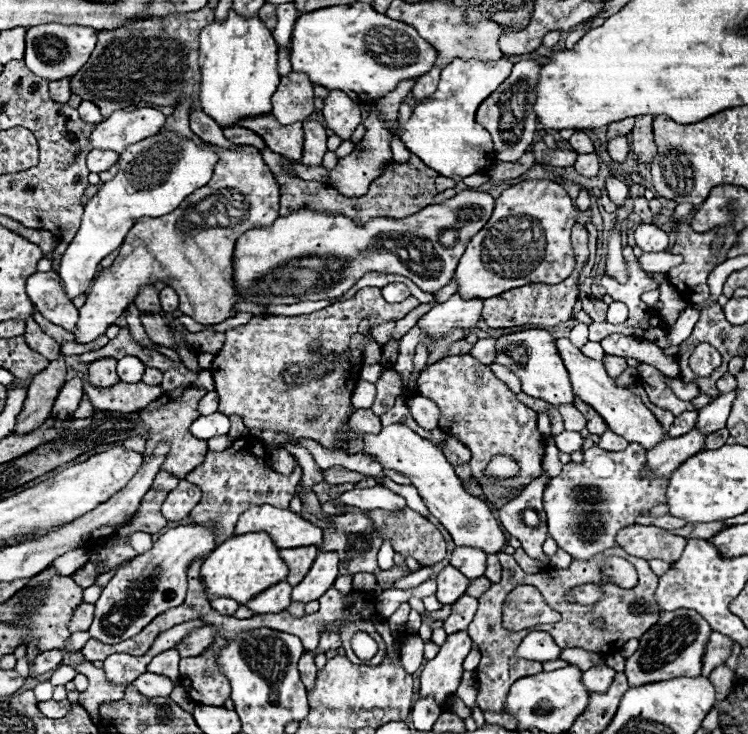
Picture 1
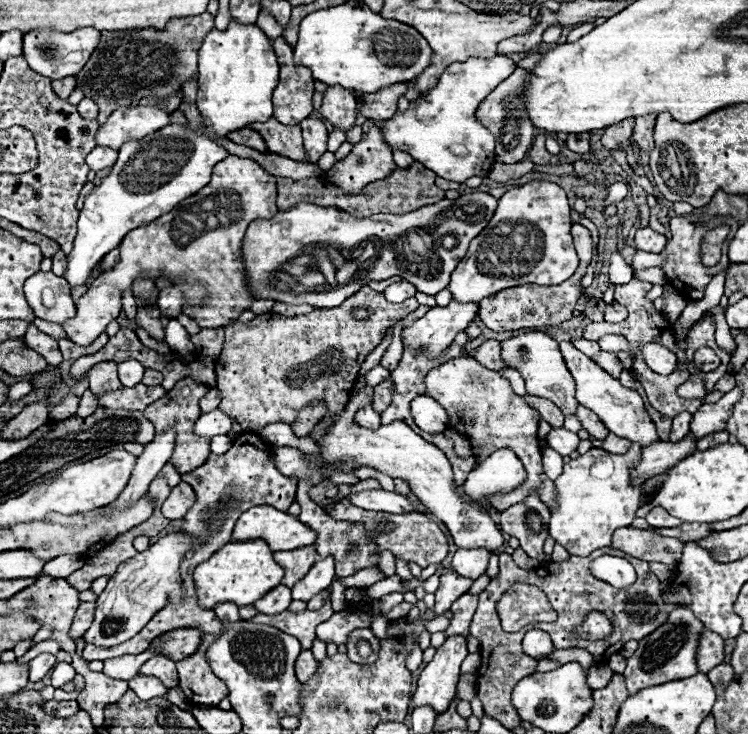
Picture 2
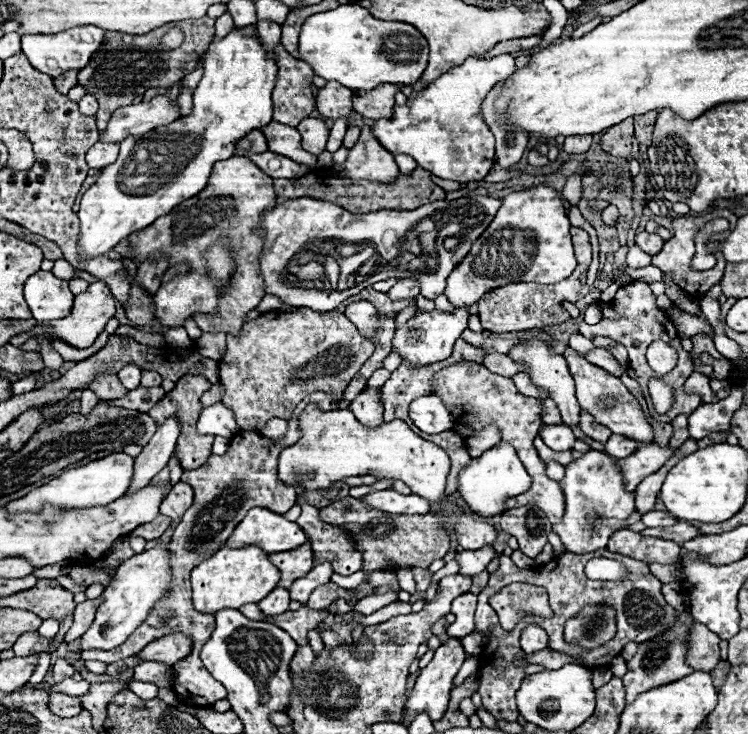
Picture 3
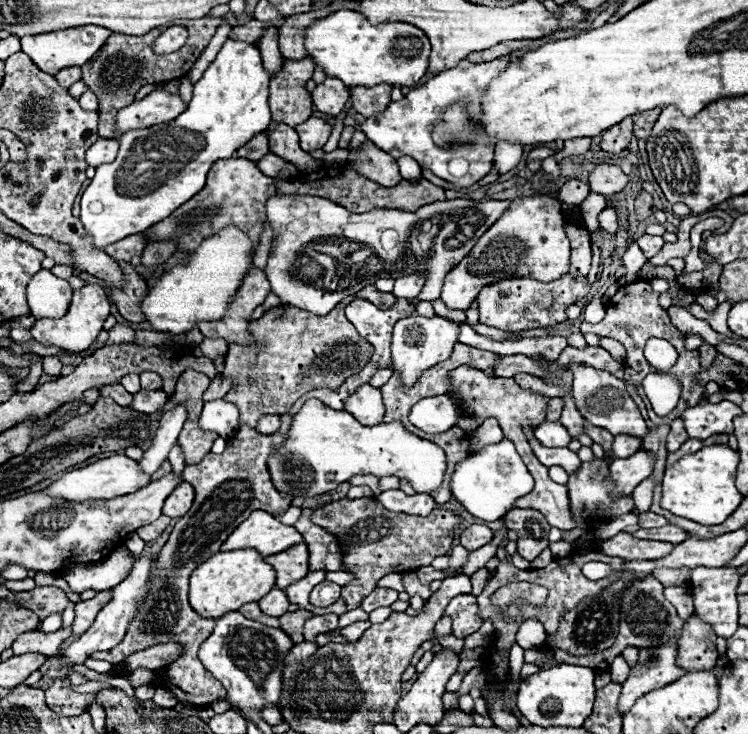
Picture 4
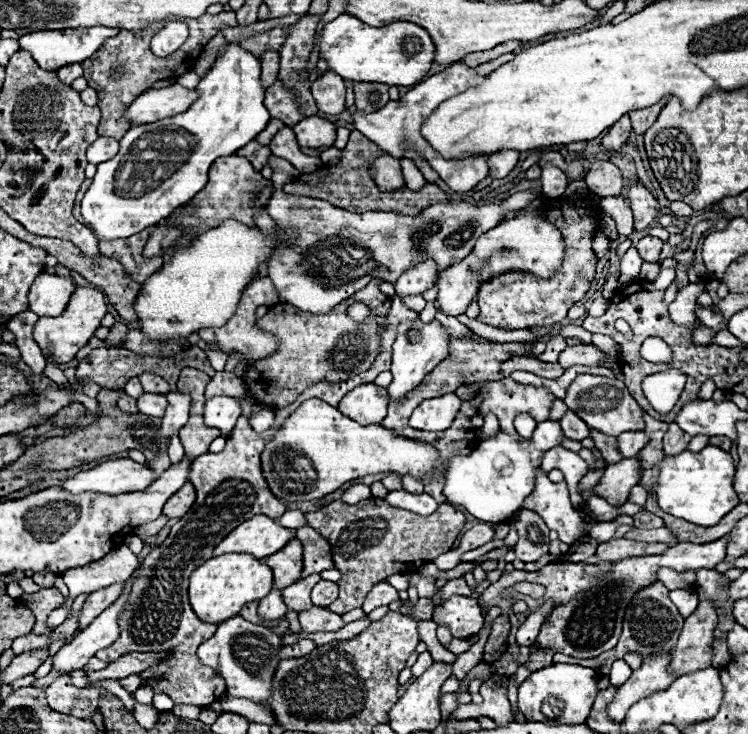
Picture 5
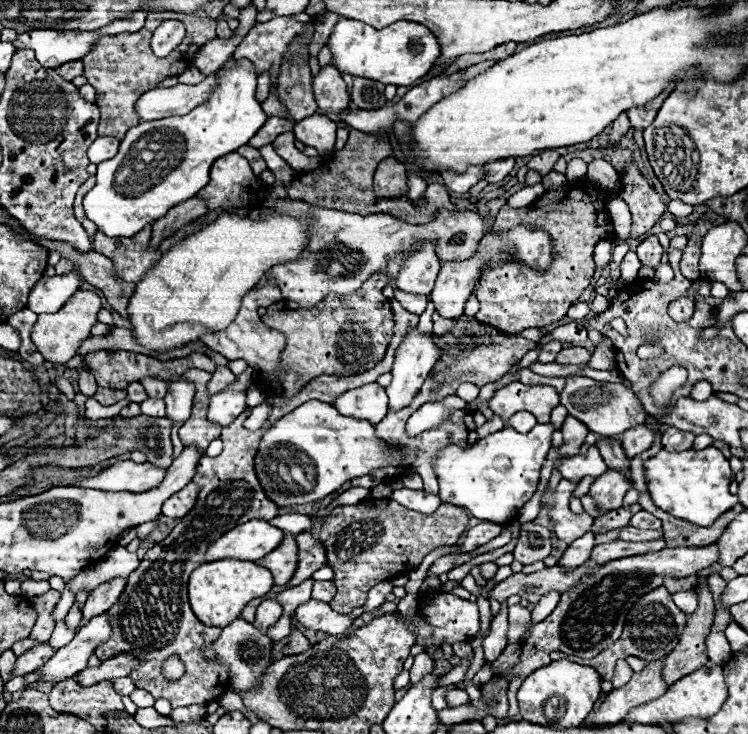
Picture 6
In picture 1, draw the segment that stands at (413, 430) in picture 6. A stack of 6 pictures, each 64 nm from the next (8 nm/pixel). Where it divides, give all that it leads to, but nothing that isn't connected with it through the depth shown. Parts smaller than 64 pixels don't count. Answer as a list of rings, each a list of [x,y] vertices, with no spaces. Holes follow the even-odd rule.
[[[412,396],[408,398],[408,410],[412,418],[422,426],[424,430],[434,430],[438,428],[438,408],[432,400],[424,396]]]

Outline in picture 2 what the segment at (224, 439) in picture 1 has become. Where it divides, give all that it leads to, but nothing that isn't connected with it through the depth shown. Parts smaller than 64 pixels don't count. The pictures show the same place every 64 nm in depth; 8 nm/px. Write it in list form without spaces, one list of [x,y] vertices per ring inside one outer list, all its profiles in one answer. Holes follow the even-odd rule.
[[[228,435],[213,436],[210,442],[210,449],[212,453],[223,454],[232,446],[232,440]]]

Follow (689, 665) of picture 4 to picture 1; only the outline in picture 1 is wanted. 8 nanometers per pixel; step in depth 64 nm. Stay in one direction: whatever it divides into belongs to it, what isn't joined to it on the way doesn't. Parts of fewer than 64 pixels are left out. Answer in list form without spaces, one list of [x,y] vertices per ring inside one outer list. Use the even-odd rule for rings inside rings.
[[[712,632],[710,634],[710,640],[706,644],[706,656],[704,656],[704,666],[702,666],[702,676],[708,678],[710,672],[724,664],[730,654],[732,654],[732,638],[726,638],[726,636],[720,636],[718,632]]]

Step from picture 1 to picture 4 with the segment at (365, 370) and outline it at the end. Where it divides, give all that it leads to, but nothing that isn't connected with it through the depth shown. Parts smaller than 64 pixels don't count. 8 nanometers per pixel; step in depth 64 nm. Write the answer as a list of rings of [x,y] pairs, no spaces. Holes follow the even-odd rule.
[[[382,368],[382,370],[378,370],[372,378],[370,378],[370,386],[374,386],[374,388],[380,388],[380,386],[384,386],[388,380],[390,380],[390,376],[392,376],[392,370],[390,368]]]

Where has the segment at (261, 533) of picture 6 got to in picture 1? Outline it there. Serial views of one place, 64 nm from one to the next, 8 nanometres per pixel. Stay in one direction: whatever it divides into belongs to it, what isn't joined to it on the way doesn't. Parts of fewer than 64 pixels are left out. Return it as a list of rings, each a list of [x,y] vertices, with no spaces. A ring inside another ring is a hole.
[[[268,504],[254,506],[246,510],[236,524],[236,534],[266,530],[278,548],[294,548],[294,546],[312,546],[324,540],[324,532],[320,526],[302,518],[292,510],[274,508]]]

